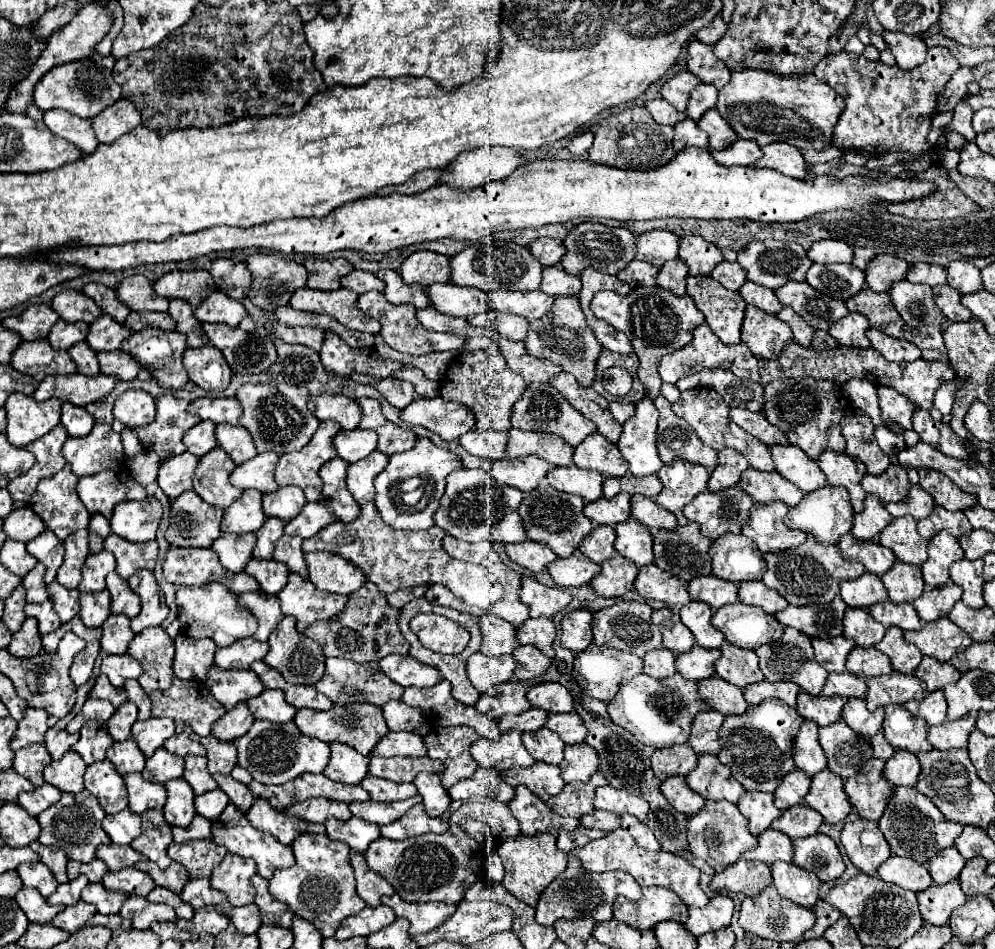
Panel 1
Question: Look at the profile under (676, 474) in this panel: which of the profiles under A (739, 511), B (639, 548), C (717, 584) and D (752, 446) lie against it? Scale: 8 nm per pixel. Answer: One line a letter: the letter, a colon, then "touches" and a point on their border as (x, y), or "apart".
A: touches (690, 502)
B: apart
C: apart
D: apart

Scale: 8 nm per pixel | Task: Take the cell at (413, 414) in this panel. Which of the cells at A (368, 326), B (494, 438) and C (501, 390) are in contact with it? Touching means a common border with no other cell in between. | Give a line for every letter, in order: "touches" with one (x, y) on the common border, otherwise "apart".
A: apart
B: touches (465, 433)
C: touches (461, 404)

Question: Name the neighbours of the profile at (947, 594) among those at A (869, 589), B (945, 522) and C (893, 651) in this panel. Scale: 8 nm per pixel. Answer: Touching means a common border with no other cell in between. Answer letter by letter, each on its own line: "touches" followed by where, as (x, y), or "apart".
A: apart
B: apart
C: apart

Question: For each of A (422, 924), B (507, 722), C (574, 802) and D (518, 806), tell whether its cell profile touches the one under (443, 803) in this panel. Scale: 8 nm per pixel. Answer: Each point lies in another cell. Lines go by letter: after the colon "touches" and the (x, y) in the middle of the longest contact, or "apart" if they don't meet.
A: apart
B: apart
C: apart
D: apart

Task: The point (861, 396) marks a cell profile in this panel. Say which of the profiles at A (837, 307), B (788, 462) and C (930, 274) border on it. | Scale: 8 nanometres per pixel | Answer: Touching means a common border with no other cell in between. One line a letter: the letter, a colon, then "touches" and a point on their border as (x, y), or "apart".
A: apart
B: apart
C: apart

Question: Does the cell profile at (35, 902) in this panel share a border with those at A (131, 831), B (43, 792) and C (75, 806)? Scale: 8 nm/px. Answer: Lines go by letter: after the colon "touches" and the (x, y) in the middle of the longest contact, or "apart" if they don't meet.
A: apart
B: apart
C: apart

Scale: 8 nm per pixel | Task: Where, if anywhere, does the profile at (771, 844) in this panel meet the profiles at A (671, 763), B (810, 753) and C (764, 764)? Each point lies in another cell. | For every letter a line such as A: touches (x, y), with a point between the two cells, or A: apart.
A: apart
B: apart
C: apart

